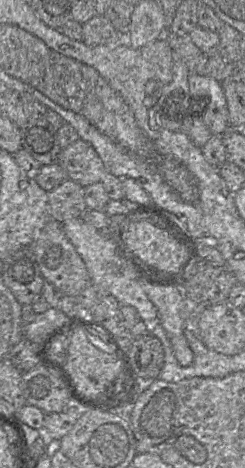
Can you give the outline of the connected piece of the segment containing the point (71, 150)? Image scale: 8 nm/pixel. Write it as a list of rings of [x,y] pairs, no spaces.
[[[81,139],[61,149],[58,162],[66,171],[68,179],[87,187],[102,183],[106,168],[94,147]]]

